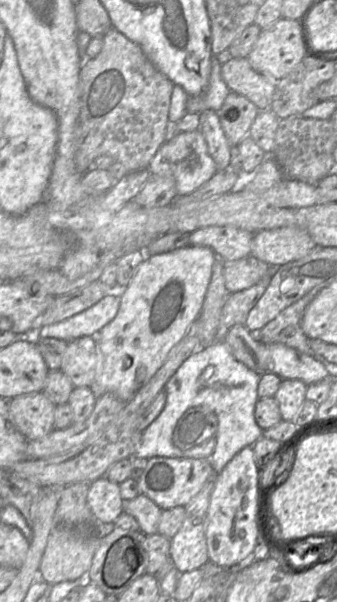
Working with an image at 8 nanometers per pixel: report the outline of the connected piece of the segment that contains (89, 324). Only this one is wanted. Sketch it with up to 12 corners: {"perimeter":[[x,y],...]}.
{"perimeter":[[107,295],[74,316],[29,336],[68,343],[96,337],[115,318],[119,297]]}

